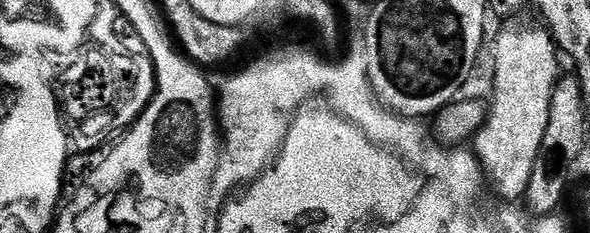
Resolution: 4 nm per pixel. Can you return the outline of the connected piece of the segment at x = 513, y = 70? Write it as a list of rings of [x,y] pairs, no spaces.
[[[513,25],[510,29],[503,30],[493,45],[493,102],[488,102],[484,125],[475,134],[475,152],[488,188],[502,202],[516,202],[524,198],[527,191],[532,167],[535,166],[539,147],[547,132],[552,93],[559,76],[557,57],[559,58],[557,43],[544,27],[536,29],[533,25]]]

